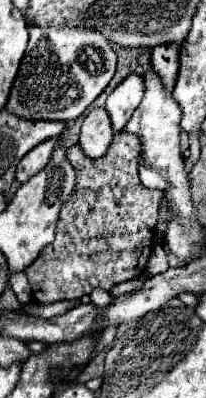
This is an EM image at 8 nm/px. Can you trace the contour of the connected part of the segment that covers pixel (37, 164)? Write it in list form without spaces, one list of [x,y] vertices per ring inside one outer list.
[[[55,137],[55,139],[43,141],[43,143],[37,145],[35,149],[31,149],[31,153],[27,153],[27,155],[21,159],[19,167],[17,167],[17,181],[19,181],[19,183],[25,183],[25,181],[29,181],[31,175],[35,175],[35,173],[39,173],[41,169],[45,169],[45,165],[47,165],[47,161],[51,159],[51,153],[55,151],[55,145],[57,145],[57,143],[59,143],[59,139]]]

